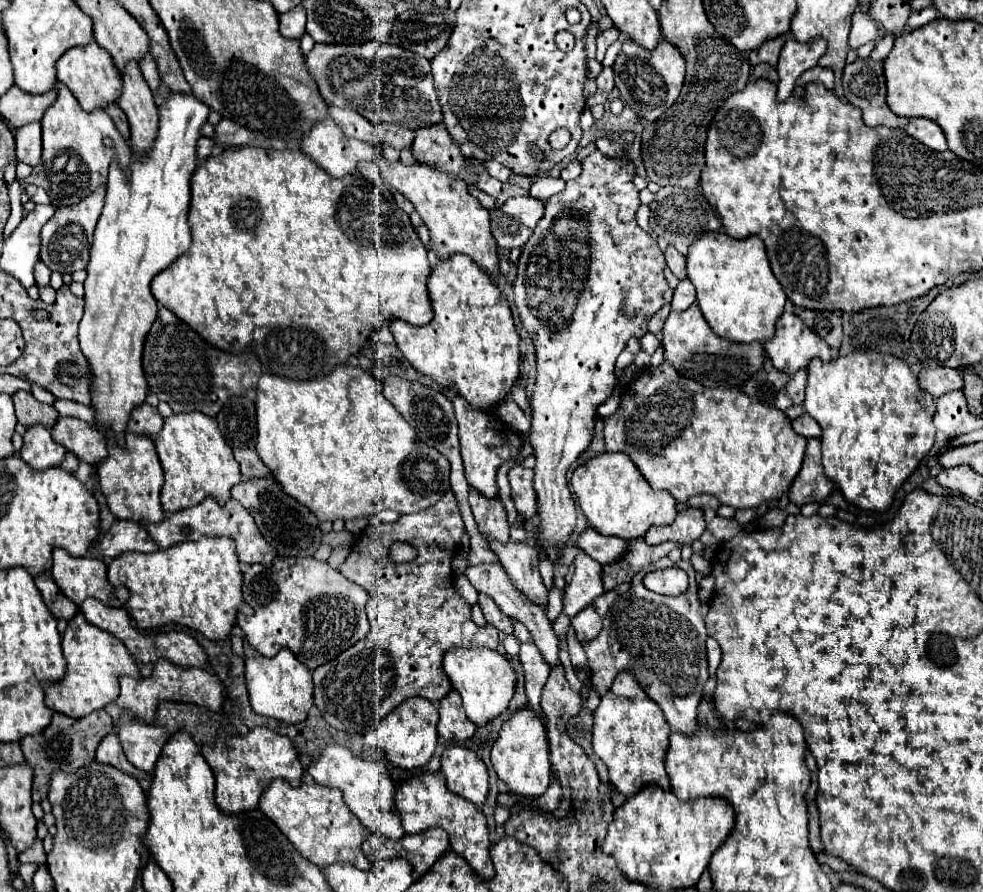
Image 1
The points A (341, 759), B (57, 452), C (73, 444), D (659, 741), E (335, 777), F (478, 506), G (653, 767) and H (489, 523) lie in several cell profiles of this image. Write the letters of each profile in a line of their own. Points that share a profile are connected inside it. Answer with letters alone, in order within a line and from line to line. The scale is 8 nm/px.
A E
B
C
D G
F H

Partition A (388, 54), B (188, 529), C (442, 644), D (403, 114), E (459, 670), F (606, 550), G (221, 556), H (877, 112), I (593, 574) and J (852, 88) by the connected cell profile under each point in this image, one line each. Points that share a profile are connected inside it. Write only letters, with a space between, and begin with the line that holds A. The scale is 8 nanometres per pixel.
A D
B
C
E
F
G
H J
I

